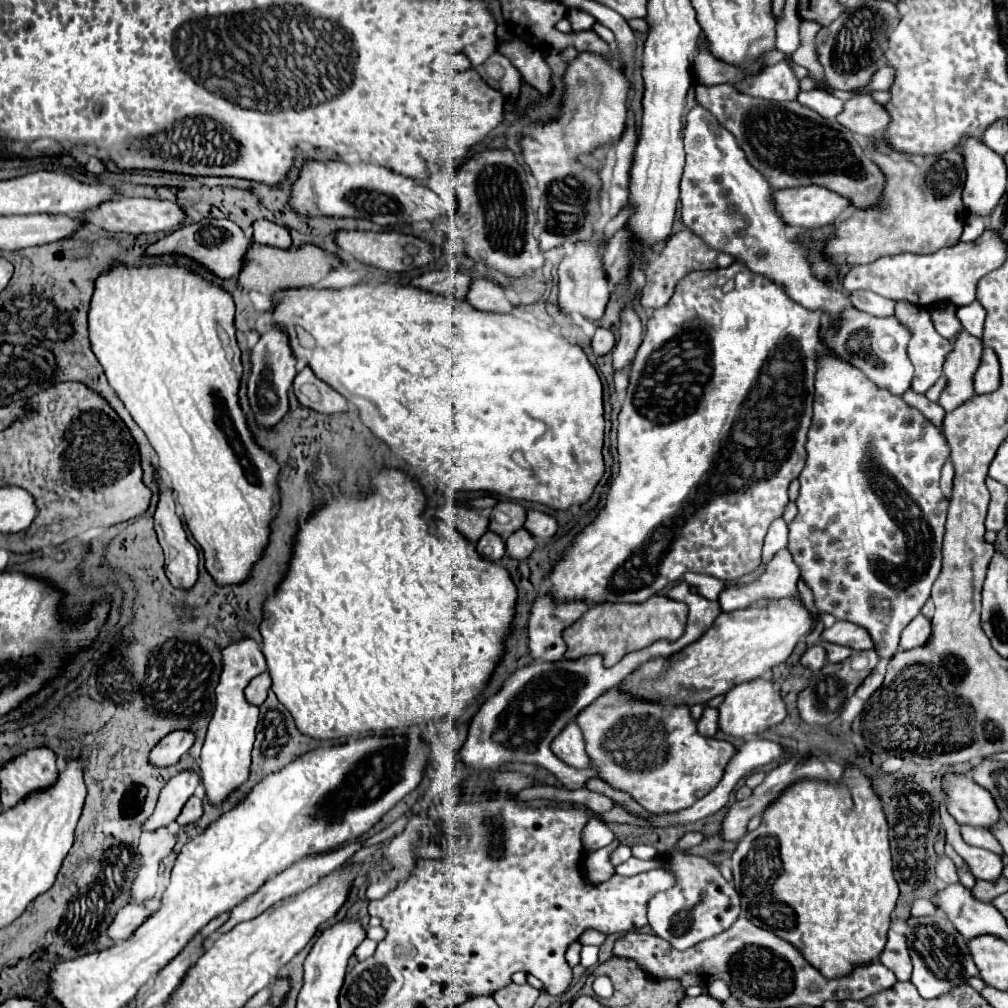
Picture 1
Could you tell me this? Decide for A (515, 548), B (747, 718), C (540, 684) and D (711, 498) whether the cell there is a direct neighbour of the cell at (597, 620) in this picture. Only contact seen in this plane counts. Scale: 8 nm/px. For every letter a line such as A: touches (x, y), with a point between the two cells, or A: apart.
A: apart
B: apart
C: touches (642, 648)
D: touches (614, 602)

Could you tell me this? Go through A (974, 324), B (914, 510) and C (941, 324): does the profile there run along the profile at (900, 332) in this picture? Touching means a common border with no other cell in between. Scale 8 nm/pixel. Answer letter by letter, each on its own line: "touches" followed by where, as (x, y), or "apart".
A: apart
B: touches (861, 370)
C: apart

